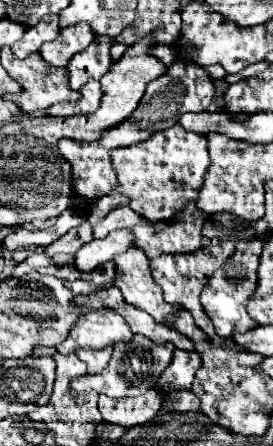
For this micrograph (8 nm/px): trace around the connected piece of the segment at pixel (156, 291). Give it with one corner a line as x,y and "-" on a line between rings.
132,245
126,253
114,259
114,265
118,273
116,287
122,291
124,299
130,305
152,315
156,323
166,325
168,329
174,329
168,323
168,317
182,311
182,307
170,305
162,299
162,289
154,283
146,255

